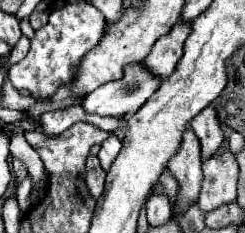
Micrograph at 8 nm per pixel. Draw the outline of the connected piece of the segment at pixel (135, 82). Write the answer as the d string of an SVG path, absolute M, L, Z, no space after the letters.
M139 63L135 67L127 67L123 79L117 79L115 83L105 83L103 87L97 87L87 99L83 101L85 113L97 113L97 115L133 115L159 87L161 79L151 79Z

